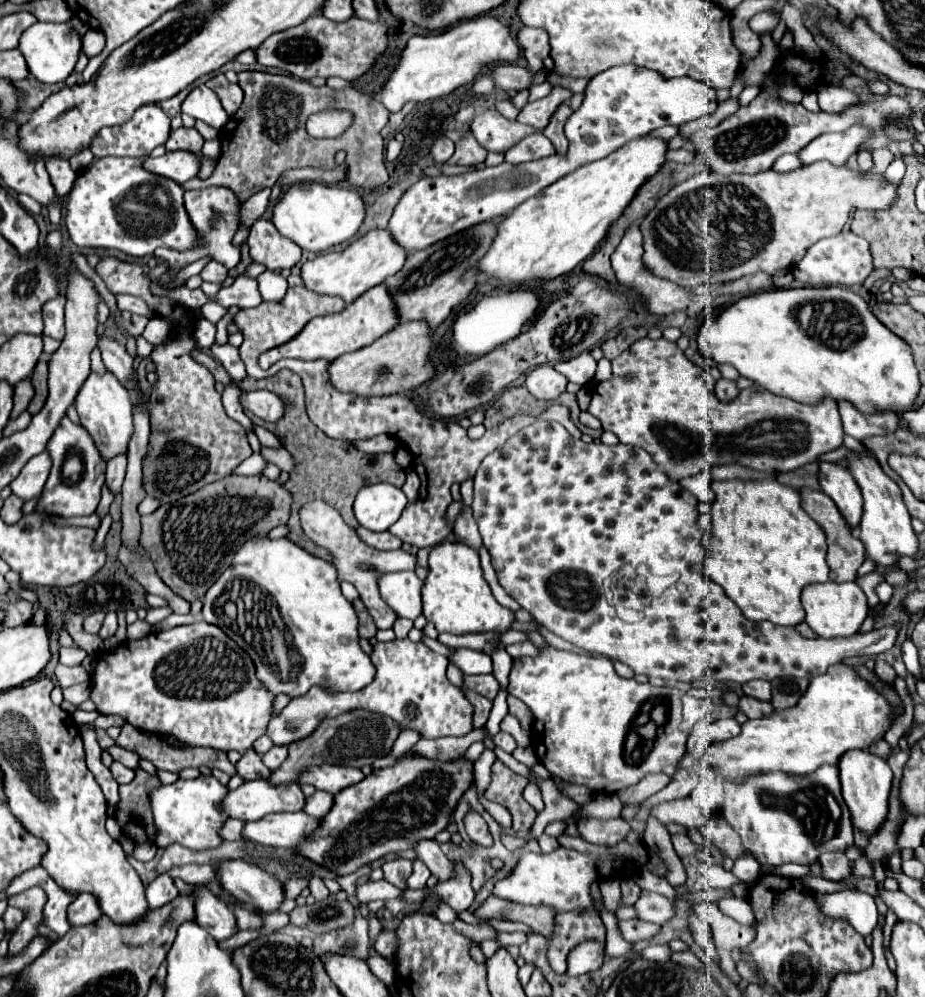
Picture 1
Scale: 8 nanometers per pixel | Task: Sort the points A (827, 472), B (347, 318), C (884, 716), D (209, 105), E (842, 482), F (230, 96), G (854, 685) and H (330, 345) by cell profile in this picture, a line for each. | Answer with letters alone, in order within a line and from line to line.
A E
B H
C G
D
F

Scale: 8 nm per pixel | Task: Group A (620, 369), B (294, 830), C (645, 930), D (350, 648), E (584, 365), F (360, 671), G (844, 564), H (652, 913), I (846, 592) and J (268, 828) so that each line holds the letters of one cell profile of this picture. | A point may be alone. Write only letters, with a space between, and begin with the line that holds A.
A
B J
C
D F
E
G
H
I

